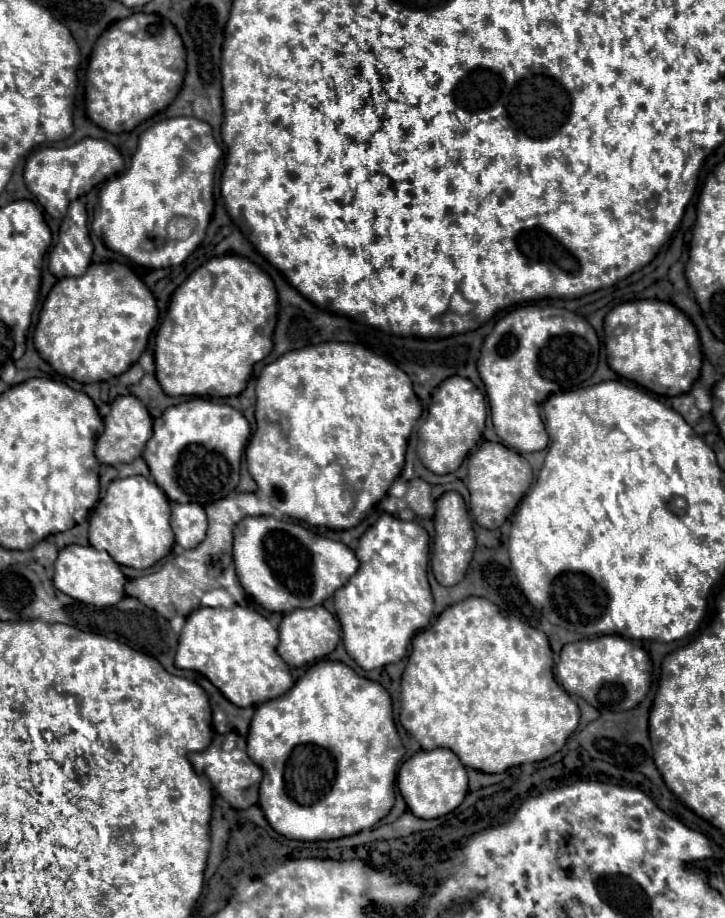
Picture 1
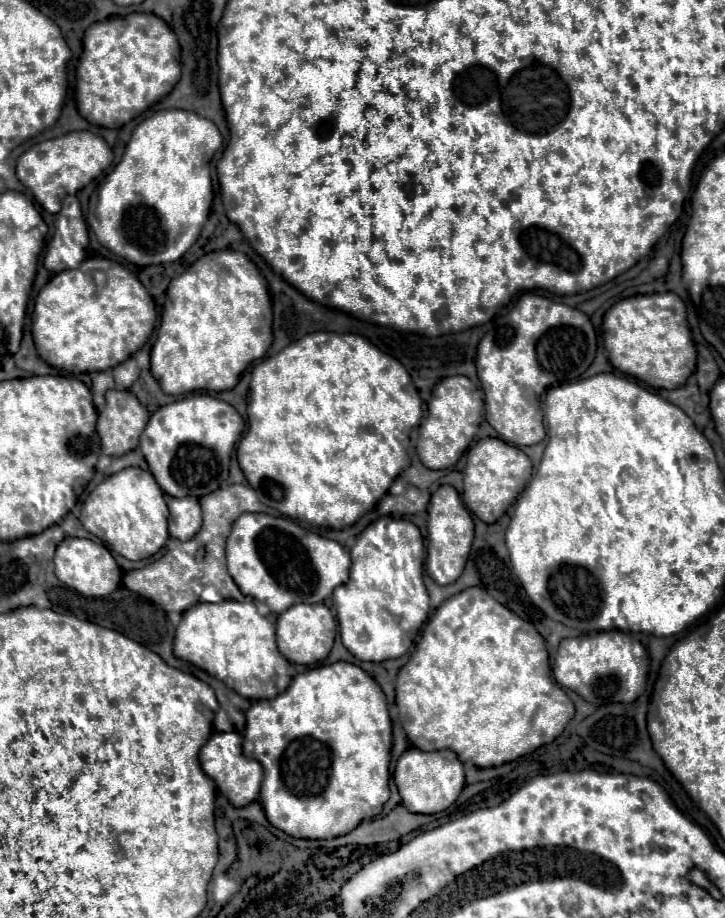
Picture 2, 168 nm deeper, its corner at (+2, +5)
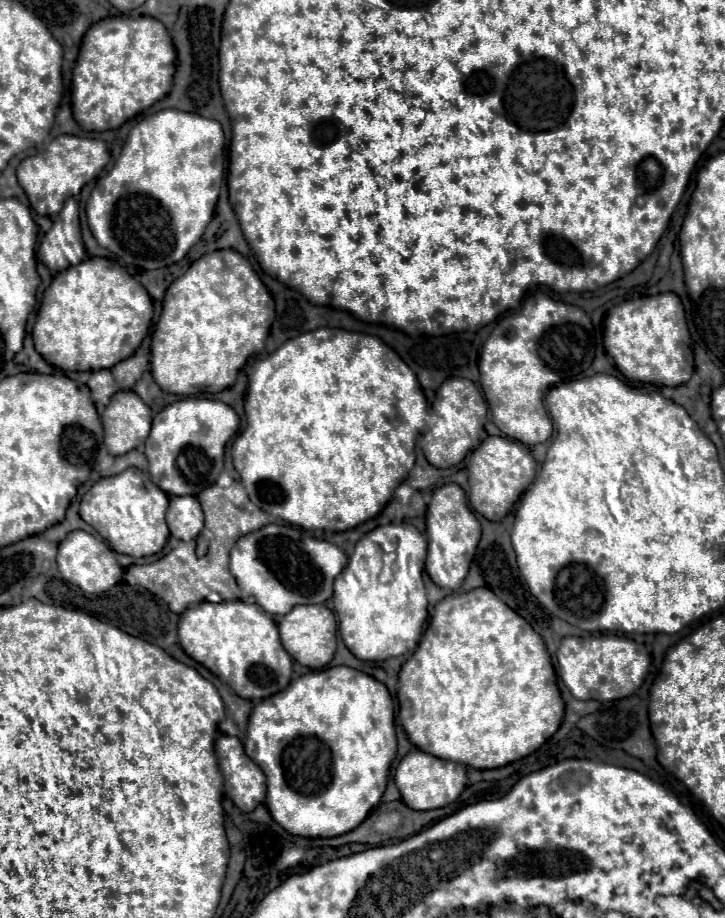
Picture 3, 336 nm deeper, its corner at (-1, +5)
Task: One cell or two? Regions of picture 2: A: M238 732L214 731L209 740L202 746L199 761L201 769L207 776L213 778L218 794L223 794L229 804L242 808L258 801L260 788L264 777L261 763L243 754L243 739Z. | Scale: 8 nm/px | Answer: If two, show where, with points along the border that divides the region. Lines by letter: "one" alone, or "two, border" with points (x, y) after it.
A: one

